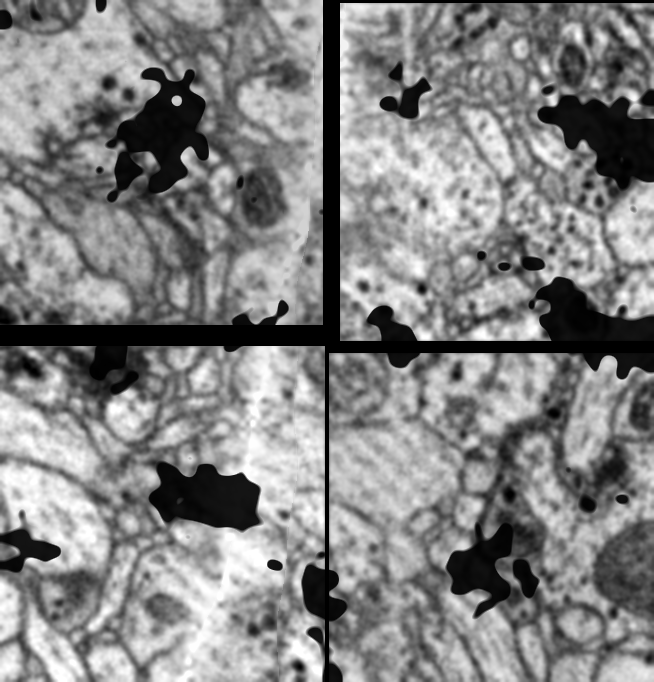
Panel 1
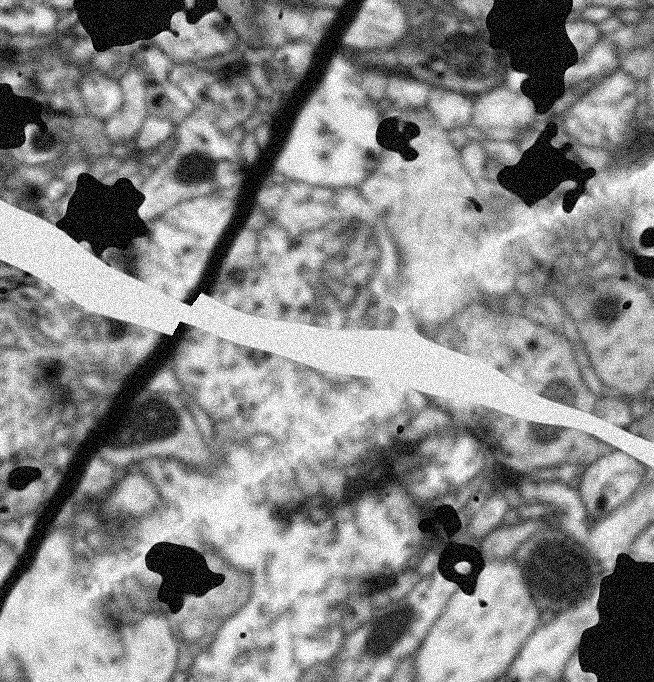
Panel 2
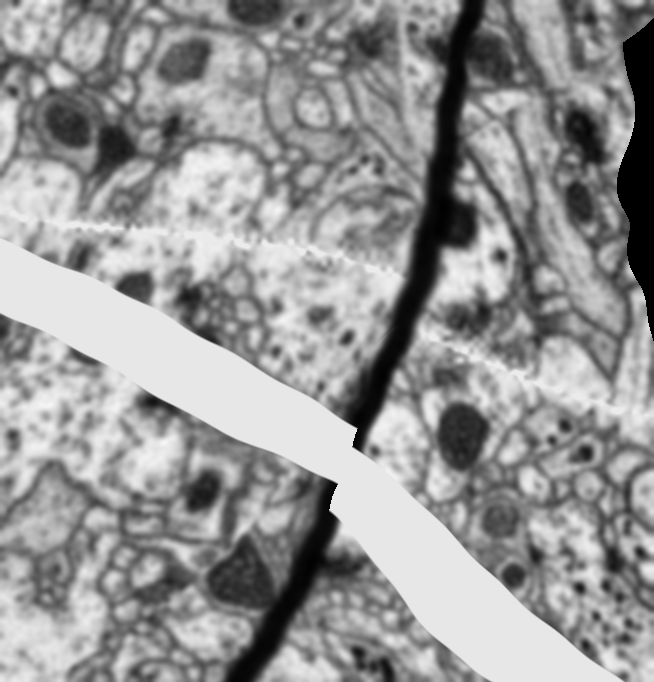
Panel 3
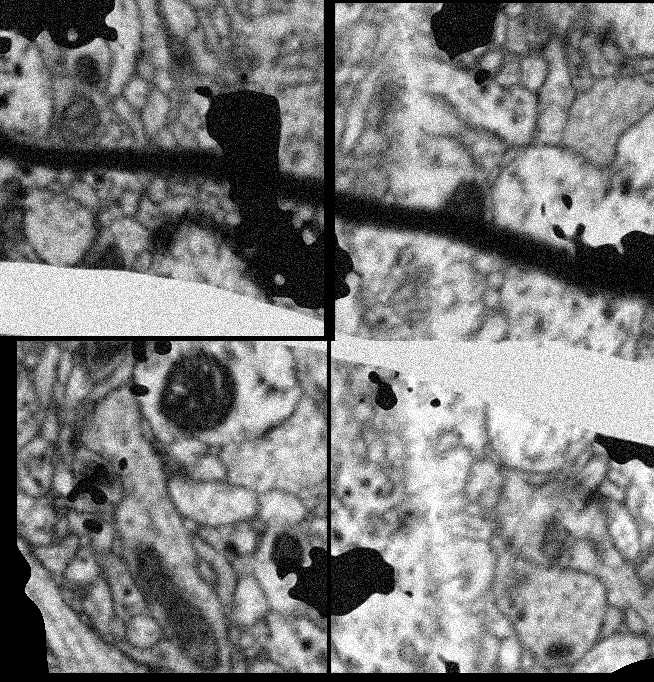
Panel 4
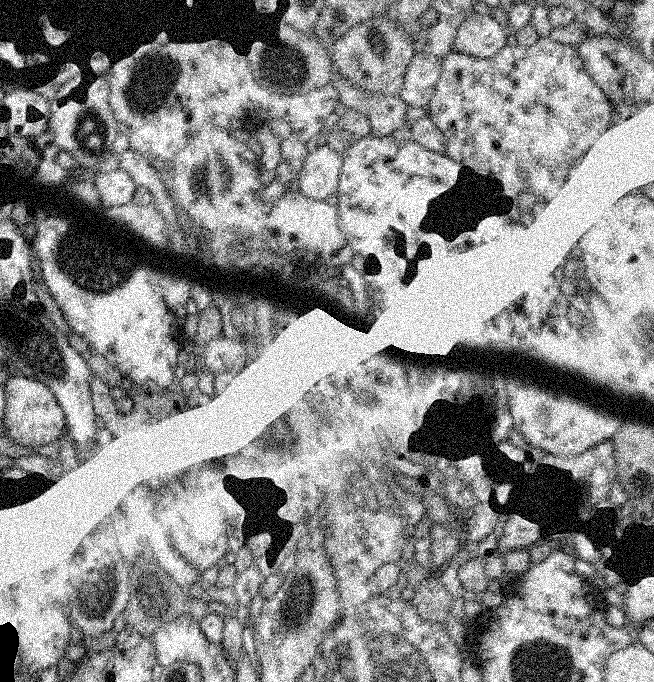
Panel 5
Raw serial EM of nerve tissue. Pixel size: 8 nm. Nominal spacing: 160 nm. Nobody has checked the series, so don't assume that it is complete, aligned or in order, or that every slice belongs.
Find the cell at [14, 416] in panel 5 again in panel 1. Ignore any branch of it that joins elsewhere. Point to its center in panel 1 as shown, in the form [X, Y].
[648, 225]

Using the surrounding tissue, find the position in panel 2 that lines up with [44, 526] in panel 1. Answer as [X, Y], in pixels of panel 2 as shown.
[504, 614]

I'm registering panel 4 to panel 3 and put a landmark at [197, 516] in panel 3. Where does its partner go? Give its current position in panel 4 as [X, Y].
[469, 164]

